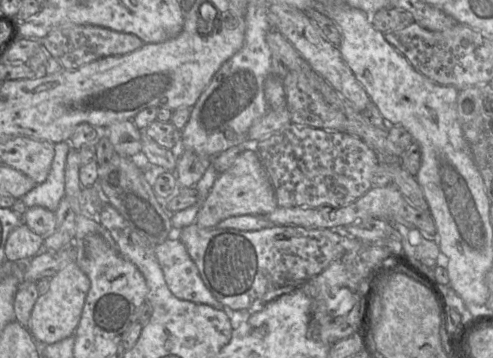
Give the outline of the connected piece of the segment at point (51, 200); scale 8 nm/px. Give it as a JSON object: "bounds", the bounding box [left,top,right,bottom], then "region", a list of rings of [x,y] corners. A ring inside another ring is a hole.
{"bounds":[19,141,71,212],"region":[[[62,141],[55,143],[54,148],[55,156],[47,179],[19,198],[27,208],[41,206],[55,212],[65,197],[65,165],[71,145]]]}

